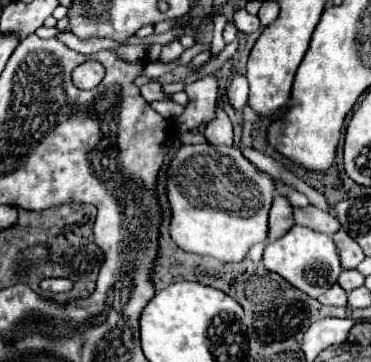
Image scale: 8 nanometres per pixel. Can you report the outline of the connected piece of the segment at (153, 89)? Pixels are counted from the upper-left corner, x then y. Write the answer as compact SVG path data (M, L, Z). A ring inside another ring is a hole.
M147 82L145 86L141 86L141 96L151 102L151 100L161 100L161 98L167 98L163 92L161 92L161 86L157 82Z

